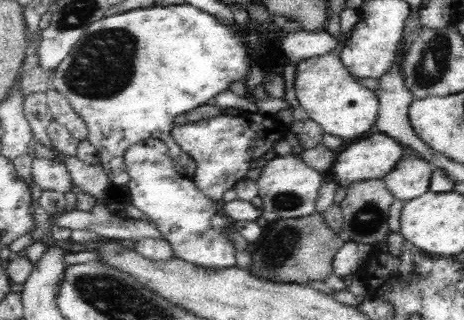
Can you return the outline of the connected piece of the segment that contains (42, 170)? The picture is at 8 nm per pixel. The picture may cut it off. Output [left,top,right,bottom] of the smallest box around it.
[31,156,73,193]

